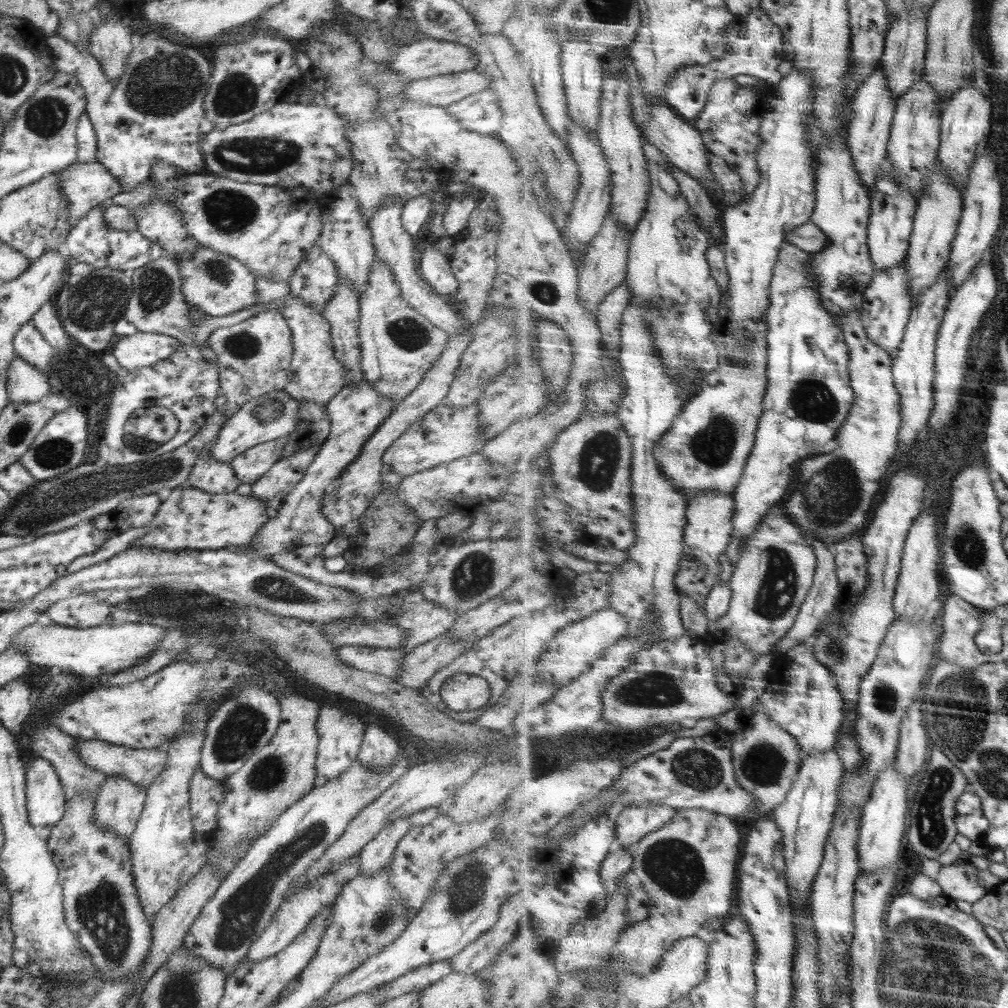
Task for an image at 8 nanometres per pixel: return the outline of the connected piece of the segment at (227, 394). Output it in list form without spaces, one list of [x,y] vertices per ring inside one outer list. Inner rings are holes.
[[[262,311],[234,326],[220,327],[205,342],[216,353],[220,388],[215,400],[217,412],[231,417],[240,407],[263,394],[282,390],[288,382],[293,355],[291,330],[281,311]]]

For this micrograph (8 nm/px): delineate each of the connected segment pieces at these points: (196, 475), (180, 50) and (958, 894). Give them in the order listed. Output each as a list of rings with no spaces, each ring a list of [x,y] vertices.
[[[207,444],[196,459],[187,483],[204,492],[234,493],[241,483],[228,460],[215,460],[211,456],[211,444]]]
[[[154,31],[146,33],[134,42],[124,72],[116,80],[110,80],[89,50],[78,50],[58,34],[47,37],[47,45],[53,54],[54,66],[58,72],[74,76],[84,89],[87,98],[84,114],[90,119],[97,133],[95,162],[103,164],[106,171],[120,181],[122,193],[149,180],[152,166],[156,162],[166,162],[180,174],[204,172],[200,149],[205,120],[203,98],[210,86],[213,68],[210,67],[210,61],[198,50],[198,46],[175,44]]]
[[[966,859],[942,866],[936,878],[942,886],[942,893],[955,900],[967,900],[971,903],[984,898],[988,889],[974,884],[978,880],[976,869],[977,867]]]

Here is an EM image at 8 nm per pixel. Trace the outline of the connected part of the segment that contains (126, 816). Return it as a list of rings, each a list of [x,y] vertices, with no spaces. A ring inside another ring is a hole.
[[[107,776],[95,800],[93,821],[129,842],[143,811],[146,791],[124,777]]]

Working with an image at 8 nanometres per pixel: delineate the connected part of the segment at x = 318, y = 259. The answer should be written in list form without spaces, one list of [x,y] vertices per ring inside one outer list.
[[[316,244],[305,252],[300,264],[296,267],[292,279],[290,279],[290,296],[305,300],[314,310],[323,312],[324,307],[330,297],[336,293],[338,288],[339,275],[336,265],[330,257],[322,252]]]

